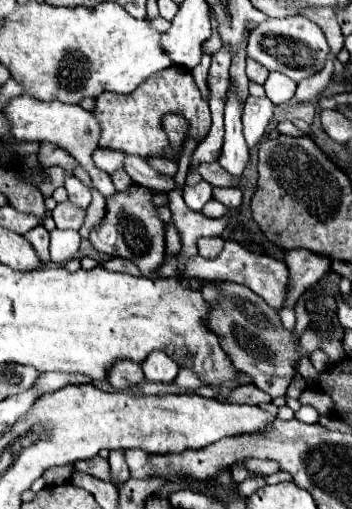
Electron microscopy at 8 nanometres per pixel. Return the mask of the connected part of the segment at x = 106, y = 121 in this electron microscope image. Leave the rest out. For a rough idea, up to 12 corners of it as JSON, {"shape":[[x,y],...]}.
{"shape":[[184,66],[96,98],[100,146],[180,158],[160,126],[182,114],[204,140],[210,108]]}

